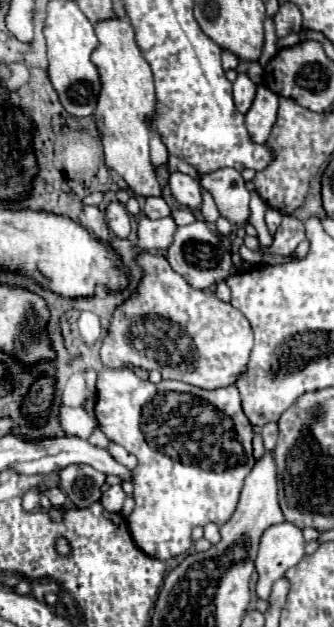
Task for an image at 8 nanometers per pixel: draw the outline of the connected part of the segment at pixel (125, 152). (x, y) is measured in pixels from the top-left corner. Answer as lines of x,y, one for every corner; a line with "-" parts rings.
110,17
102,19
94,25
98,47
92,51
90,59
96,65
102,81
102,89
98,95
96,105
96,127
104,149
104,163
106,167
114,169
134,193
150,197
150,195
162,195
162,189
156,181
156,171
150,163
148,143
150,143
150,119
154,111
154,81
152,81
152,69
140,55
140,49
136,47
134,31
128,23
128,19

